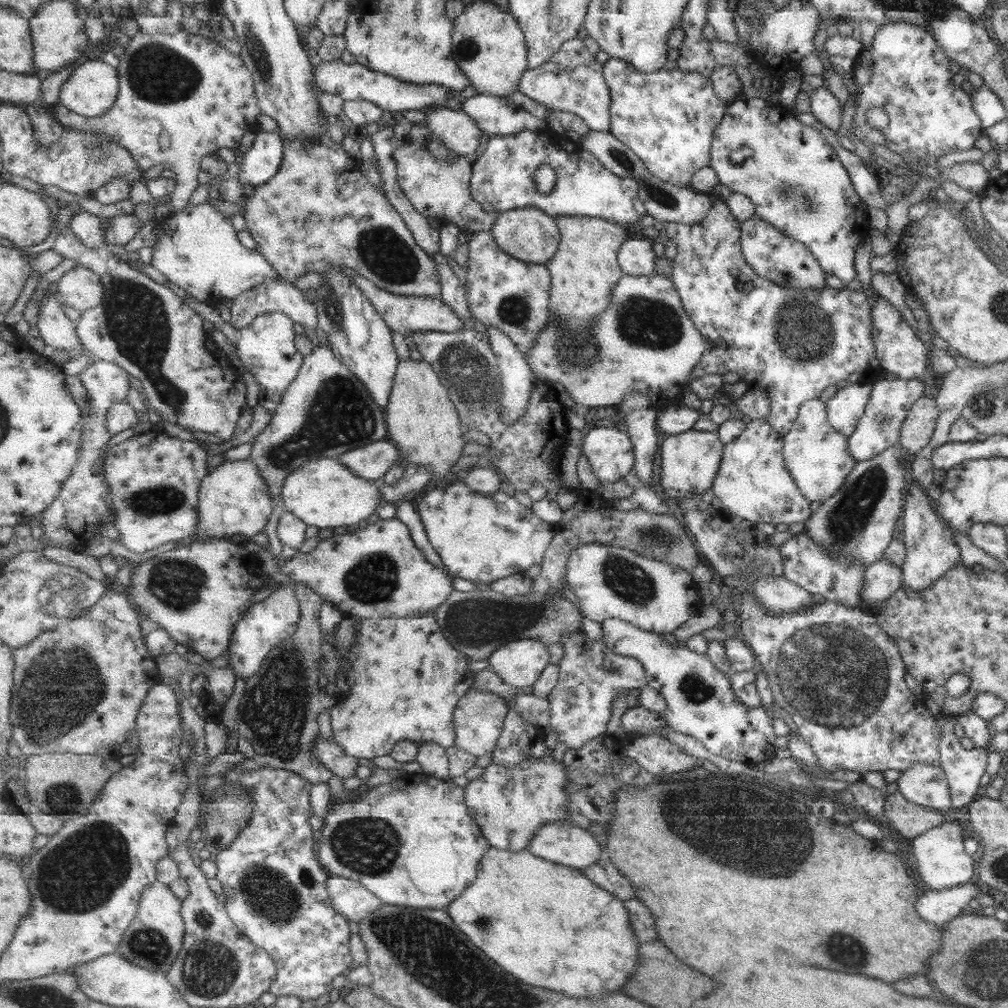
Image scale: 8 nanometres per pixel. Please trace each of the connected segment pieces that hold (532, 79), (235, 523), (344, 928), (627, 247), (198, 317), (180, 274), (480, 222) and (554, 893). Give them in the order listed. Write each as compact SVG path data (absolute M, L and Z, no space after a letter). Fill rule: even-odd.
M577 37L569 40L549 63L540 68L528 68L520 82L520 91L549 109L572 112L584 118L594 131L613 132L614 97L605 76L605 65L592 54L585 40Z
M251 458L227 459L205 478L201 488L200 527L196 536L200 541L212 538L230 539L237 534L256 536L264 533L274 512L275 498L258 464Z
M266 766L257 770L232 770L223 777L225 782L244 785L252 791L256 801L256 812L250 826L240 834L240 838L230 848L222 850L214 857L227 896L226 906L230 916L239 925L242 932L269 952L280 967L280 974L272 994L278 998L298 996L308 1000L318 1000L334 990L334 980L354 968L353 948L351 947L352 930L350 919L334 907L329 892L330 872L321 864L316 854L316 841L312 830L312 784L296 771Z
M629 239L621 249L619 260L626 274L634 276L650 276L656 270L656 252L654 241L648 239Z
M73 226L58 235L54 250L67 260L78 261L86 268L94 269L106 286L106 298L99 307L85 311L77 323L78 334L88 353L99 360L118 363L143 383L145 401L161 414L164 420L179 424L186 435L193 430L214 434L227 441L240 432L238 422L244 408L248 408L248 386L244 382L243 370L235 366L232 357L222 351L212 333L206 330L206 318L188 306L186 299L176 294L166 284L156 282L146 272L136 270L130 261L114 256L105 246L91 248L83 242Z
M212 203L190 204L184 212L172 214L170 218L165 219L160 228L162 233L158 244L154 246L155 258L151 264L166 275L170 282L179 285L198 301L205 302L211 307L218 307L226 298L235 300L244 292L250 292L252 288L266 284L268 280L284 279L270 259L242 243L240 233L234 228L232 221L224 213L218 212L218 208Z
M409 138L395 153L395 157L399 164L399 184L402 191L424 216L434 217L442 224L456 223L462 231L492 231L502 212L486 212L482 202L474 197L471 190L475 162L473 156L440 160L430 154L427 146L424 147Z
M492 847L488 855L482 860L481 869L478 878L470 885L470 892L466 892L466 896L460 896L452 906L448 906L448 912L454 916L456 924L480 946L486 948L488 956L494 956L494 960L498 960L508 972L514 972L518 978L526 980L528 984L538 984L550 990L566 993L572 997L586 998L598 997L600 994L604 995L610 990L620 990L628 978L636 972L638 968L638 940L634 936L634 930L630 926L630 914L628 908L624 906L624 902L620 898L616 898L612 892L602 888L596 884L594 880L588 878L586 874L576 868L571 868L562 864L554 863L551 860L546 860L541 856L536 856L529 849L516 852L510 849L501 849Z

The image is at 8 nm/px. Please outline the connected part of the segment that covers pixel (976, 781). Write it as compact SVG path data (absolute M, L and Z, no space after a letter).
M946 716L948 722L941 729L941 737L939 744L940 767L946 774L948 780L949 794L951 798L952 808L962 808L970 802L976 800L978 796L978 788L980 788L981 778L986 773L988 764L988 748L974 748L967 750L960 744L961 734L955 731L957 723L951 721L951 717Z

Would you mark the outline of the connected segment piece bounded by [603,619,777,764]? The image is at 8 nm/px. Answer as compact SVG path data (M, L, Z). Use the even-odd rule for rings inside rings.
M610 619L603 623L606 643L614 653L636 658L645 664L649 685L662 691L668 699L668 710L662 715L674 731L694 736L716 756L739 763L764 763L776 757L772 715L764 707L750 707L734 695L733 683L708 656L687 647L678 648L655 631L640 628L632 622Z

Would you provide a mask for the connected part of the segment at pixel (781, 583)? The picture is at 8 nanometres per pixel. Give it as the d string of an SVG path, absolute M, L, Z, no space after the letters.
M761 576L752 585L752 593L763 604L767 612L781 616L794 613L812 602L811 594L798 584L781 577Z

